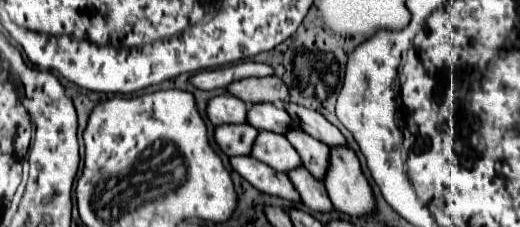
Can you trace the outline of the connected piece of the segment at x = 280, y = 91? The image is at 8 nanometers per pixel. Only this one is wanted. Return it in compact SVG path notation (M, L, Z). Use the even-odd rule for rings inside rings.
M278 76L266 78L244 78L228 86L228 92L246 104L280 104L288 100L288 88Z

